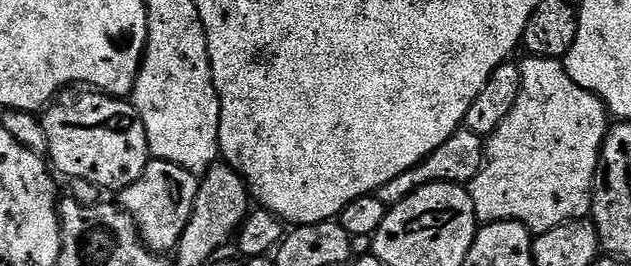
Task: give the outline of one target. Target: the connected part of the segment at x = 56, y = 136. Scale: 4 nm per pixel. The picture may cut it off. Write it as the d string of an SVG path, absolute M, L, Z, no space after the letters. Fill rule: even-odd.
M66 90L54 97L49 107L41 113L40 119L48 138L49 163L55 169L58 167L71 181L87 180L101 190L121 190L132 186L132 182L144 174L152 159L144 122L133 103L125 99L107 96L97 90Z

